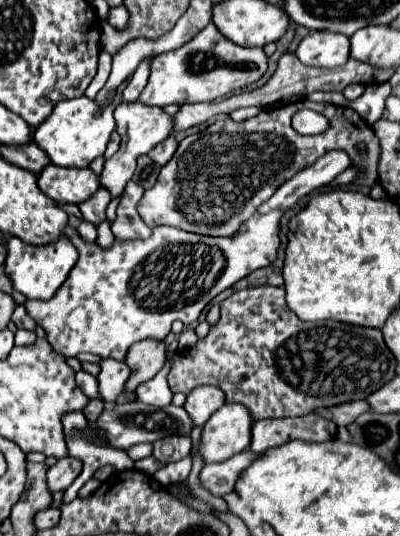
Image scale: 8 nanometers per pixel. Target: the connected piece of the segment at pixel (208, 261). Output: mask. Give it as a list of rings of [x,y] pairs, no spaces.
[[[328,151],[314,165],[296,173],[290,181],[278,187],[278,191],[258,207],[254,217],[250,217],[234,237],[208,237],[160,225],[152,229],[152,235],[148,239],[114,241],[112,247],[104,249],[96,241],[84,241],[74,227],[66,227],[64,235],[80,253],[76,269],[72,269],[68,281],[64,281],[60,293],[56,293],[52,301],[26,301],[26,311],[44,329],[48,343],[52,345],[52,349],[58,349],[58,353],[64,353],[66,357],[76,357],[78,353],[94,353],[104,359],[112,357],[116,361],[124,361],[130,345],[144,339],[164,341],[176,319],[180,319],[184,325],[196,323],[202,309],[218,293],[232,287],[236,281],[244,279],[252,271],[272,265],[278,257],[280,219],[286,215],[286,211],[296,207],[296,203],[308,193],[312,193],[316,187],[330,183],[336,175],[348,169],[348,165],[350,159],[344,151]]]

